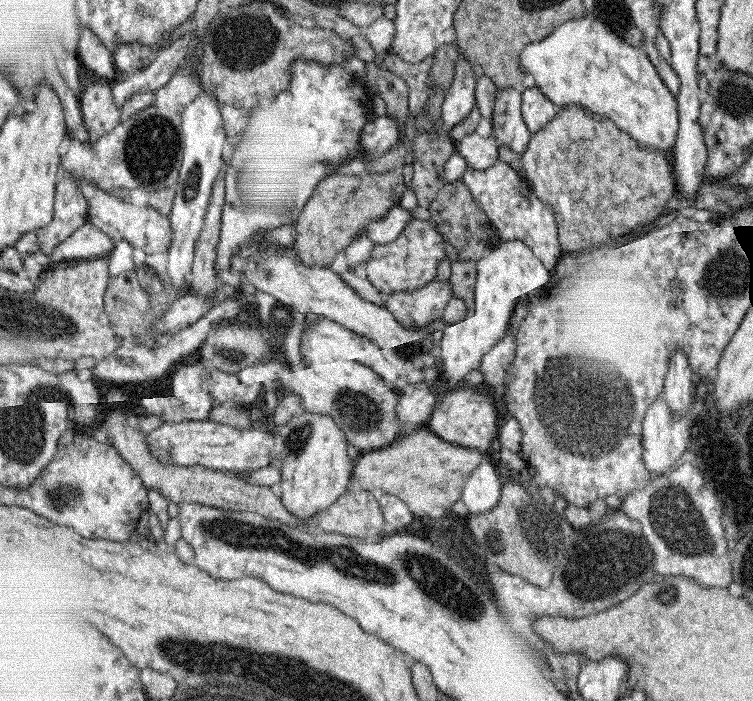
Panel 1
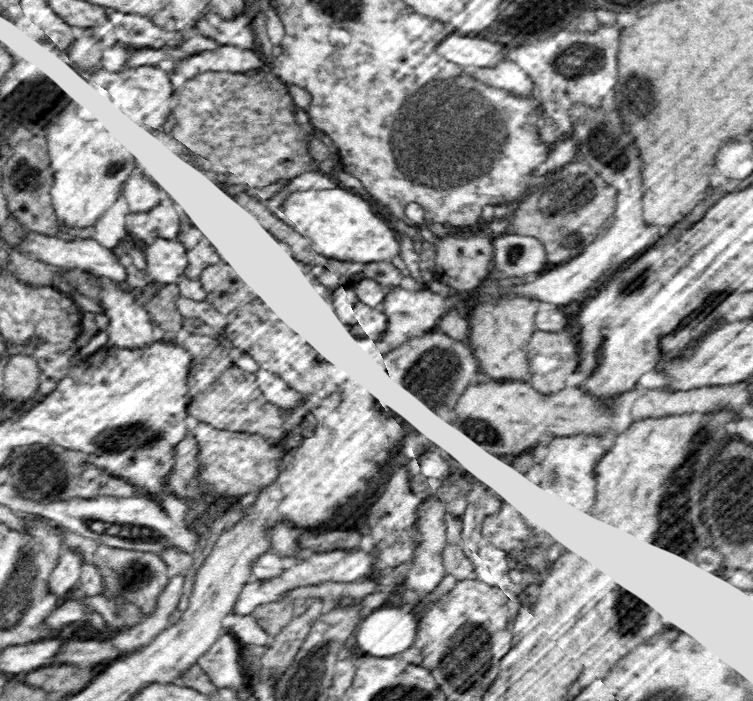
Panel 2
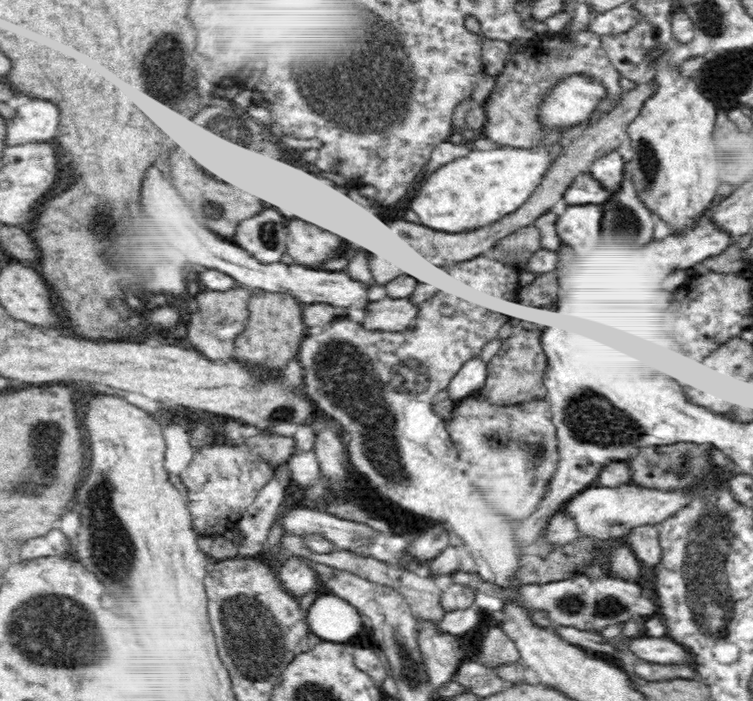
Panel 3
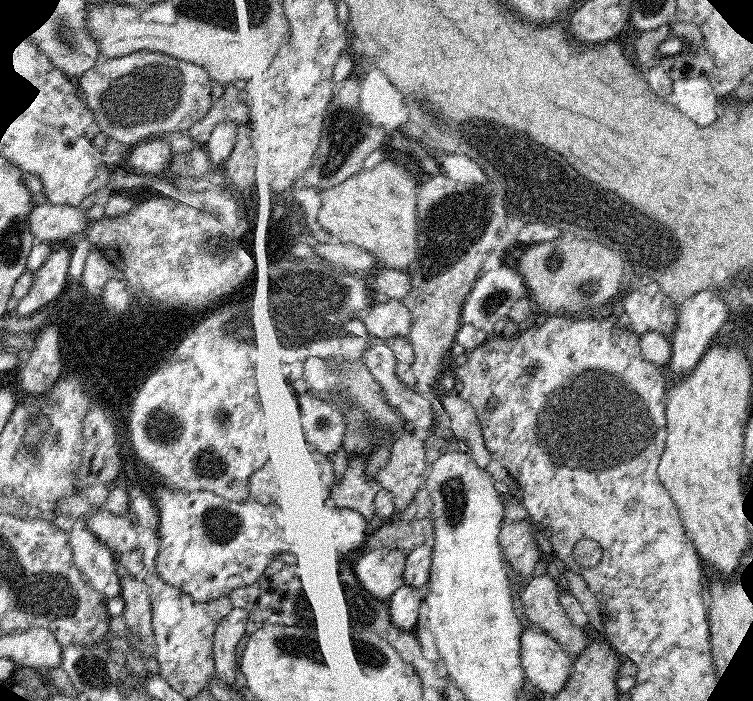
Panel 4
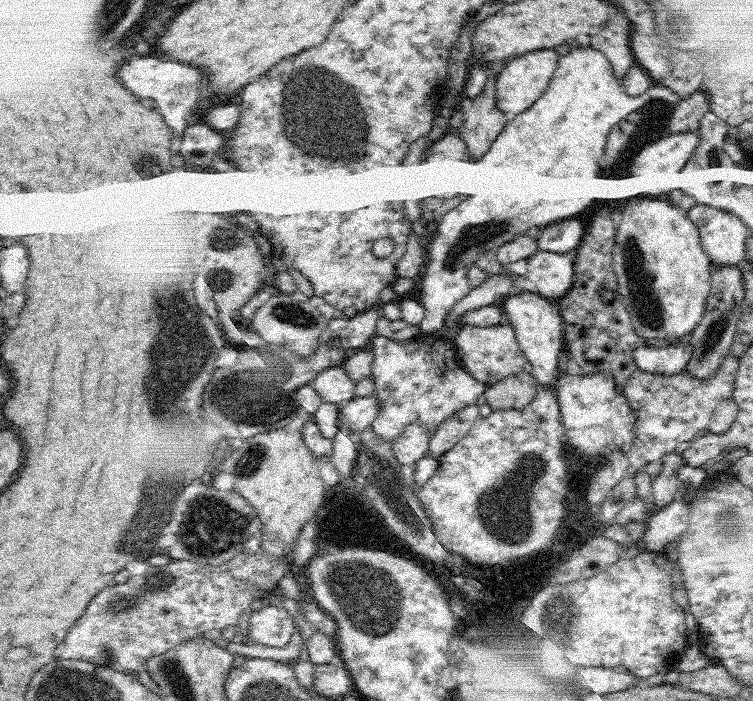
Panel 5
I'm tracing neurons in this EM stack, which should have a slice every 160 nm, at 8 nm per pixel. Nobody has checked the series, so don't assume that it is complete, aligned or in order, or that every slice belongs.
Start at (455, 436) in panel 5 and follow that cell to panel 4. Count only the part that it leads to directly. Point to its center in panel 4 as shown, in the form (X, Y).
(322, 425)

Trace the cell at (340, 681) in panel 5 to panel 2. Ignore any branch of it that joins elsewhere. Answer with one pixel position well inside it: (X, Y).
(427, 573)

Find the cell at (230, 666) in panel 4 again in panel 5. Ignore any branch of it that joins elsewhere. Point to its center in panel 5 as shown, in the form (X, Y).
(671, 361)

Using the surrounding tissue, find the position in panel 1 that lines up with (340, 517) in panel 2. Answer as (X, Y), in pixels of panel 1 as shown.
(223, 340)

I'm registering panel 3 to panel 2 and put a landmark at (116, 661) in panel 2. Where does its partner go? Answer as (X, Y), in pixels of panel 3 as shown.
(596, 654)

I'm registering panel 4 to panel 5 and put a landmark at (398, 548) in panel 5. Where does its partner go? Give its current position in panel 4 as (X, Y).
(244, 300)

